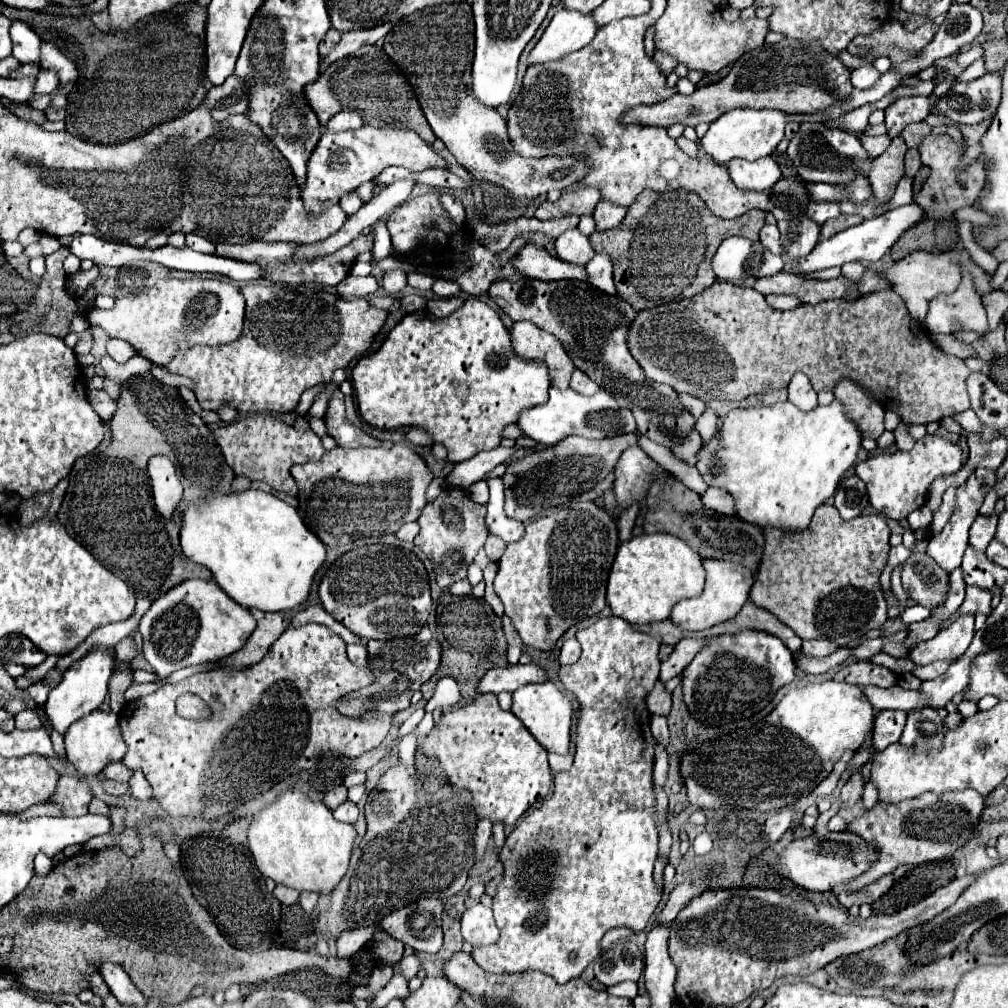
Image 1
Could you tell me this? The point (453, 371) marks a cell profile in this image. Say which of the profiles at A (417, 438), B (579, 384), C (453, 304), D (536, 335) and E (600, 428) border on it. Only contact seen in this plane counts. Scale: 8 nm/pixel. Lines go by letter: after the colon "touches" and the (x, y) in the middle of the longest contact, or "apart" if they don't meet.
A: touches (424, 429)
B: apart
C: touches (448, 314)
D: touches (528, 358)
E: touches (534, 405)

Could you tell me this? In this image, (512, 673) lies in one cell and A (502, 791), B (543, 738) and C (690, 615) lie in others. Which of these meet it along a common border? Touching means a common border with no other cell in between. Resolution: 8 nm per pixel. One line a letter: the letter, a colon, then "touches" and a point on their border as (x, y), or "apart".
A: touches (489, 692)
B: touches (529, 683)
C: apart

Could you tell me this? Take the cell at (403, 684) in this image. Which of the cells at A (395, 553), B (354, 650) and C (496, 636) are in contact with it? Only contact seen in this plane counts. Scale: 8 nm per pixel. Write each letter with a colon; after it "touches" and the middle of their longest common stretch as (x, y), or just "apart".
A: touches (396, 637)
B: touches (367, 653)
C: touches (441, 652)

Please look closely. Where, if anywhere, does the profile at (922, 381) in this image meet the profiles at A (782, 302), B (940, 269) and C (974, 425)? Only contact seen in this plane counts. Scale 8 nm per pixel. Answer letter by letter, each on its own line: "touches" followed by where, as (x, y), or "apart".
A: touches (780, 309)
B: touches (907, 309)
C: touches (962, 411)

